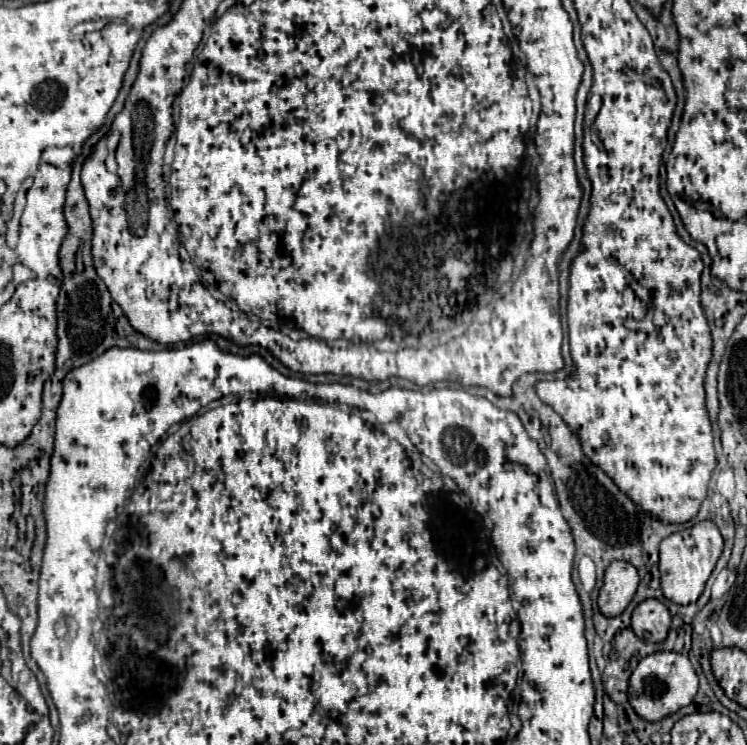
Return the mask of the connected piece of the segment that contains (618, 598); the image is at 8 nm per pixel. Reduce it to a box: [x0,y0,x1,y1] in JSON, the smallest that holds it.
[598,561,638,617]

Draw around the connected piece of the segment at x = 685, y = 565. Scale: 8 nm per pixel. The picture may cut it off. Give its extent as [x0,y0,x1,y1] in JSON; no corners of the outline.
[660,521,724,605]

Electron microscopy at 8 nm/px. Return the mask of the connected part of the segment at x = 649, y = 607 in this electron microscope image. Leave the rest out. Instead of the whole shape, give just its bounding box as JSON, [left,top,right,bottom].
[632,599,672,643]

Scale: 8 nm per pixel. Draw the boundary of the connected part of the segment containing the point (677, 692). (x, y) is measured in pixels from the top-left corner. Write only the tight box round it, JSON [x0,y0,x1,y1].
[628,651,698,721]

